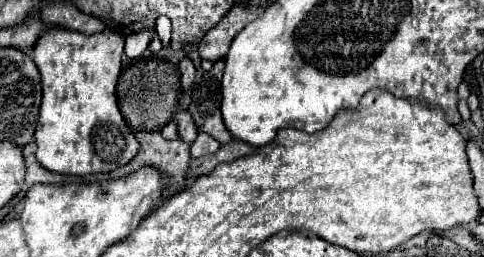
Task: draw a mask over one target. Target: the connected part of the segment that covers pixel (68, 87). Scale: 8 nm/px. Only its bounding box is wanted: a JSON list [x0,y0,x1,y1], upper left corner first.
[33,29,139,175]

